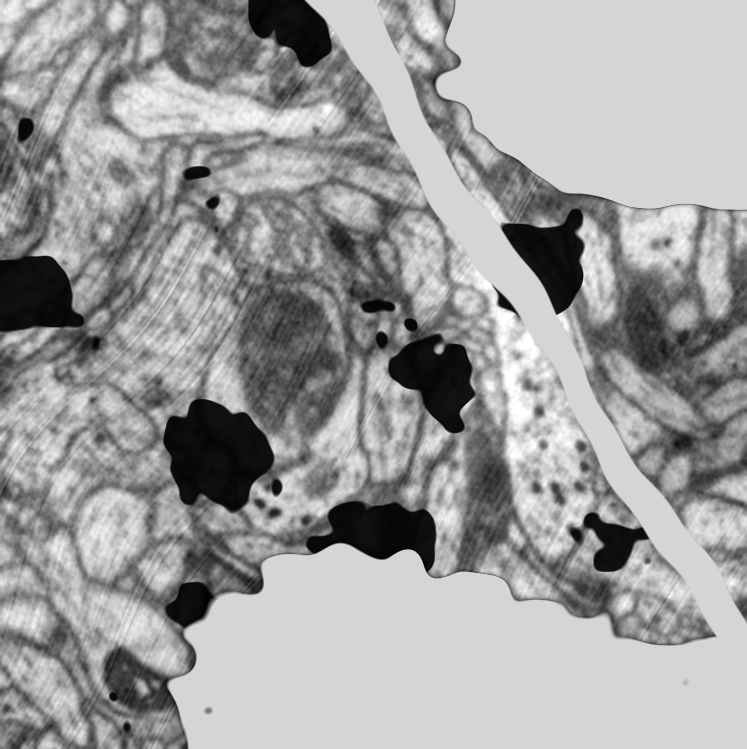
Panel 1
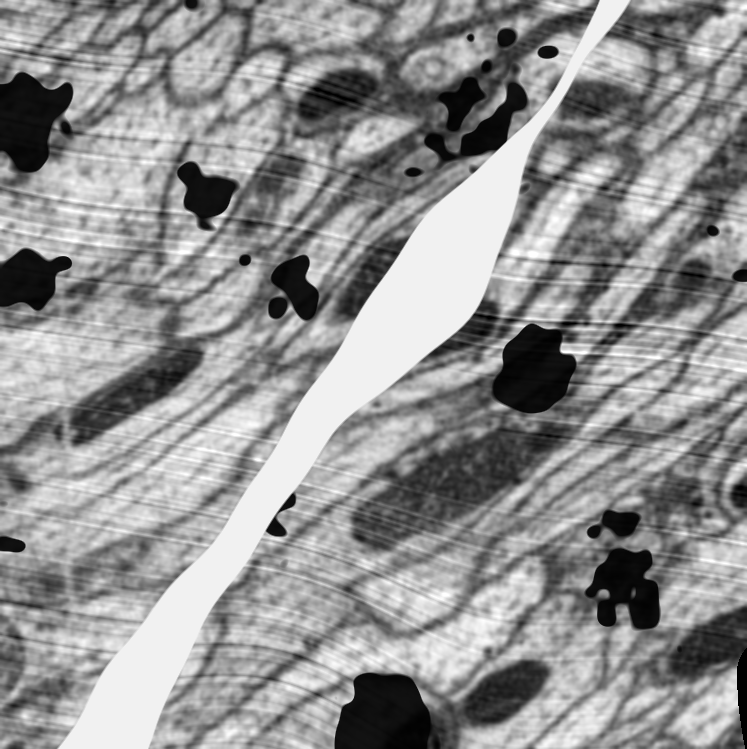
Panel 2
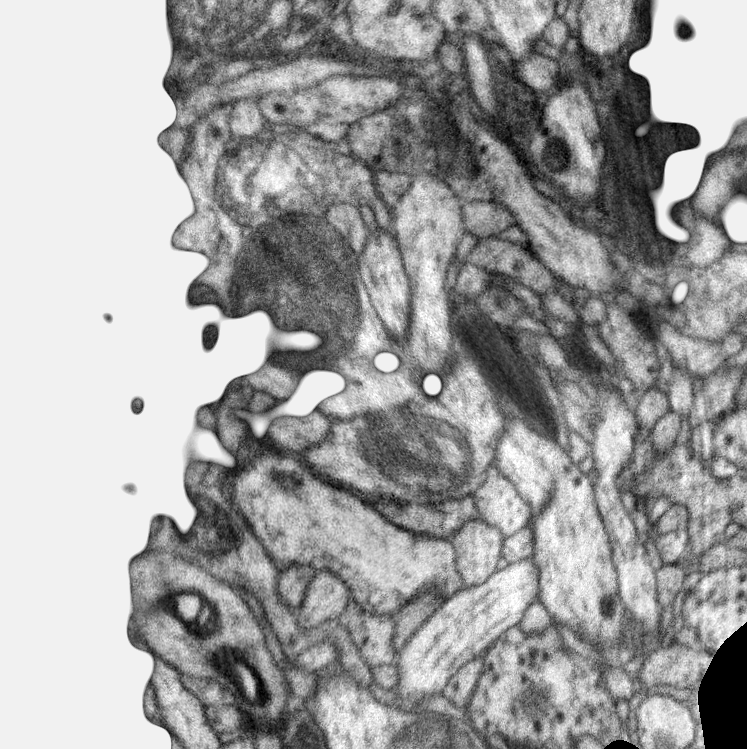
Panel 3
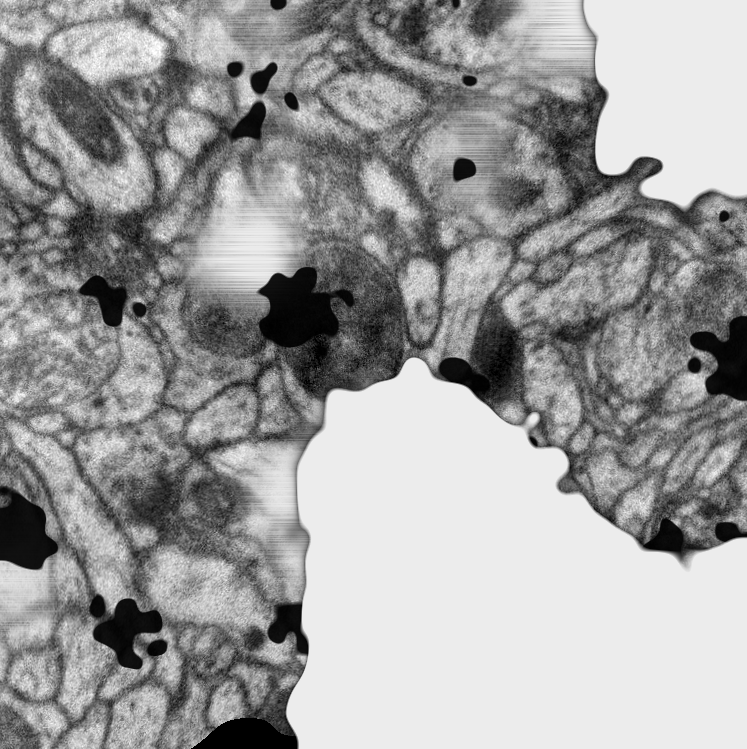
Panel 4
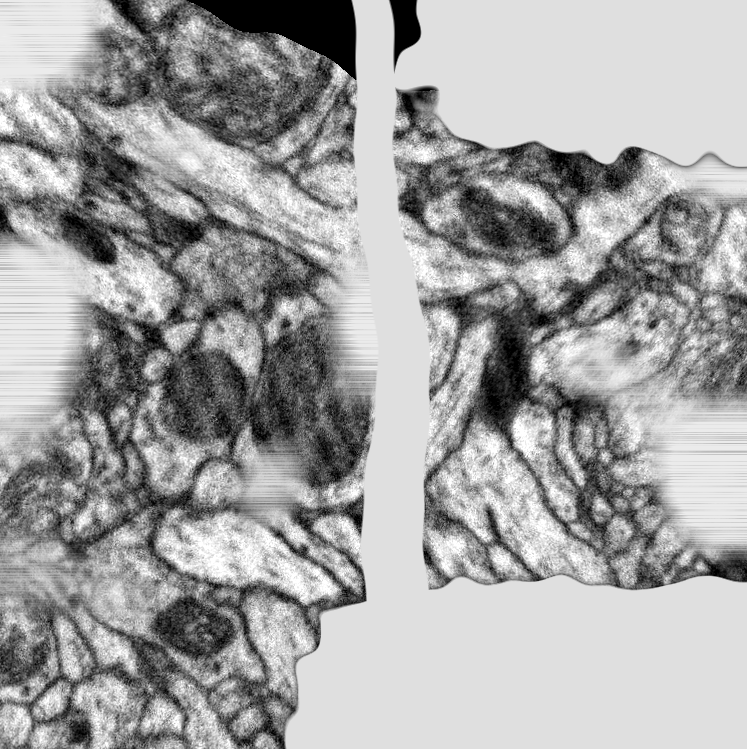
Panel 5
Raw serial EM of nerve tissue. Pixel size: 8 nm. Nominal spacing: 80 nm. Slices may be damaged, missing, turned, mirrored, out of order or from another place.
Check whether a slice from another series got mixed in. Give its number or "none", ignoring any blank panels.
2

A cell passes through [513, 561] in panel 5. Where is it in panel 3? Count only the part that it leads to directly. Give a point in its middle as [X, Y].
[497, 499]

